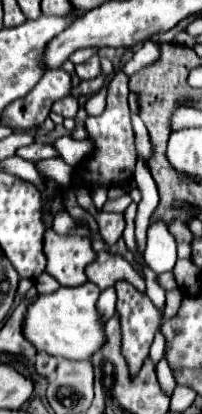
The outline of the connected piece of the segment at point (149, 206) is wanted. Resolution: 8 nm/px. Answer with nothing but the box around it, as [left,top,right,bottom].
[136,160,160,256]

